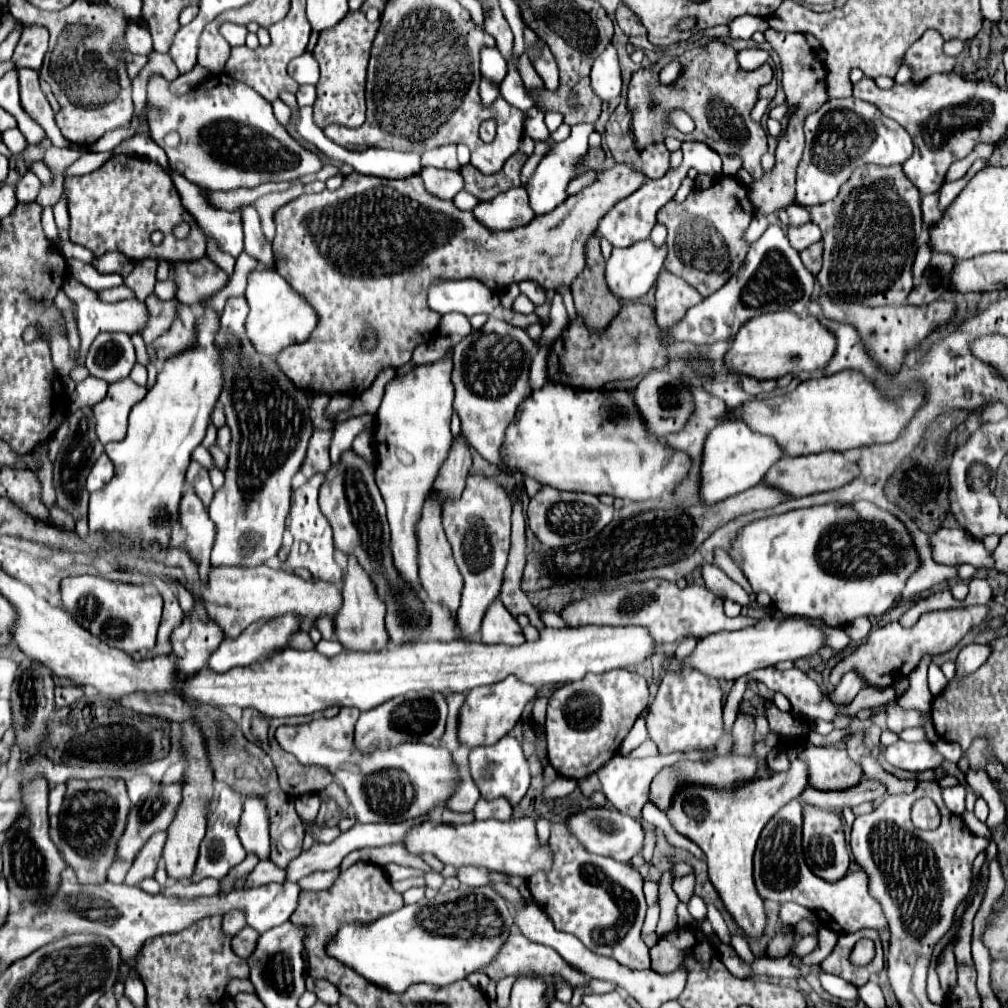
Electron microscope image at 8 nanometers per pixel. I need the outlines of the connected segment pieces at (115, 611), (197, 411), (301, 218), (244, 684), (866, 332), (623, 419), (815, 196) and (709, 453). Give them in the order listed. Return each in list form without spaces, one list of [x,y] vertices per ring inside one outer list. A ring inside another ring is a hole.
[[[83,575],[83,577],[67,577],[61,581],[61,597],[67,611],[79,619],[87,631],[105,641],[109,647],[117,647],[129,655],[145,649],[151,651],[155,647],[155,635],[161,619],[161,595],[155,591],[147,591],[143,585],[117,583],[103,577]]]
[[[207,301],[201,305],[203,315],[195,323],[193,345],[165,361],[155,385],[129,413],[127,437],[105,445],[105,453],[115,465],[115,477],[89,499],[89,531],[101,531],[105,541],[123,553],[137,545],[141,549],[153,545],[167,549],[171,545],[171,529],[179,519],[185,469],[193,449],[205,437],[221,395],[223,365],[221,347],[215,341],[221,315]],[[115,537],[127,539],[127,543],[117,545]]]
[[[615,163],[613,167],[597,173],[597,179],[583,187],[579,193],[567,197],[567,201],[563,201],[555,211],[547,213],[547,215],[537,215],[529,225],[525,227],[517,227],[517,229],[511,229],[511,231],[503,231],[503,233],[491,233],[489,229],[485,229],[475,217],[473,213],[469,211],[459,211],[453,201],[443,201],[443,199],[437,199],[429,193],[425,193],[425,187],[423,187],[423,181],[419,175],[413,175],[413,177],[405,177],[405,179],[397,179],[397,181],[389,181],[389,179],[381,179],[381,177],[371,177],[371,175],[359,175],[359,173],[349,173],[343,181],[343,185],[337,189],[337,191],[321,191],[321,193],[313,193],[313,195],[301,195],[297,199],[293,199],[291,203],[283,205],[279,211],[275,211],[275,225],[277,225],[277,233],[275,233],[275,259],[277,259],[277,273],[315,309],[319,321],[317,321],[317,327],[315,331],[311,333],[311,337],[303,343],[295,343],[295,345],[289,345],[285,347],[275,359],[277,359],[277,365],[281,367],[281,371],[289,377],[289,381],[293,381],[293,385],[297,385],[299,389],[305,389],[309,393],[315,393],[315,395],[361,395],[365,389],[371,387],[373,379],[377,377],[377,373],[391,365],[391,367],[401,367],[405,363],[411,361],[413,357],[413,349],[425,341],[429,341],[429,337],[433,339],[437,335],[437,325],[439,325],[439,319],[441,315],[431,311],[425,303],[425,293],[427,293],[427,287],[429,283],[435,279],[435,277],[445,277],[445,279],[477,279],[481,281],[483,285],[487,285],[493,293],[503,293],[505,287],[509,287],[511,283],[519,283],[519,281],[535,281],[539,283],[543,289],[555,289],[557,285],[561,283],[567,283],[571,285],[571,281],[577,277],[577,273],[585,267],[585,255],[583,255],[583,247],[587,243],[587,239],[597,231],[597,223],[599,219],[621,199],[625,199],[627,195],[631,195],[633,191],[637,191],[641,185],[645,183],[645,173],[635,169],[633,165],[621,165],[621,163]],[[367,325],[373,325],[377,329],[377,337],[379,337],[379,343],[377,347],[371,351],[371,353],[363,353],[359,343],[361,343],[361,335],[363,335],[363,329]]]
[[[583,625],[583,627],[543,627],[539,629],[539,639],[529,643],[525,641],[519,647],[511,645],[483,645],[483,643],[463,643],[463,641],[417,641],[401,647],[387,647],[383,651],[343,651],[335,657],[325,657],[319,651],[297,651],[285,649],[279,655],[273,655],[267,661],[251,663],[247,667],[233,667],[227,673],[213,673],[209,669],[199,671],[191,679],[181,679],[181,691],[195,701],[201,703],[217,703],[219,707],[239,705],[239,707],[255,707],[265,717],[293,717],[293,715],[311,715],[315,711],[323,711],[327,707],[357,707],[359,711],[375,709],[377,705],[405,695],[409,691],[457,691],[467,693],[477,685],[491,685],[507,675],[517,675],[523,681],[547,685],[547,683],[571,683],[581,681],[585,675],[607,673],[611,669],[635,667],[649,657],[653,657],[657,641],[645,627],[605,627],[605,625]]]
[[[829,295],[821,297],[821,309],[823,309],[825,317],[829,317],[829,319],[835,319],[841,323],[851,323],[859,331],[867,351],[877,361],[881,361],[881,365],[889,373],[897,373],[897,369],[903,363],[905,351],[915,347],[929,331],[933,331],[937,325],[945,323],[955,311],[953,303],[949,303],[949,301],[933,301],[927,307],[911,307],[911,305],[895,307],[895,305],[891,305],[891,307],[873,309],[873,307],[865,307],[865,305],[857,305],[857,303],[833,303],[833,299]]]
[[[555,383],[543,385],[519,405],[517,417],[507,429],[503,453],[509,467],[517,467],[523,475],[537,479],[541,485],[551,485],[561,491],[613,495],[629,501],[649,501],[659,499],[661,495],[673,495],[677,485],[687,479],[693,465],[687,453],[675,451],[659,439],[651,439],[645,419],[641,419],[641,411],[633,401],[633,391],[619,387],[583,391]]]
[[[855,97],[831,99],[803,121],[805,151],[797,167],[797,195],[795,201],[803,207],[823,205],[837,197],[843,181],[861,165],[901,165],[913,153],[909,133],[877,111],[875,105]]]
[[[741,419],[717,425],[709,433],[703,449],[701,497],[705,499],[705,503],[713,505],[731,495],[755,487],[759,481],[765,479],[765,473],[771,469],[773,463],[779,461],[779,457],[785,457],[785,451],[777,445],[777,441],[773,441],[773,437],[769,435],[753,433],[749,425],[745,425]]]

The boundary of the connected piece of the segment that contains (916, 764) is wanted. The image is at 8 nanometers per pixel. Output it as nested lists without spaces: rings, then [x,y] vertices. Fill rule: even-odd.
[[[897,741],[895,745],[889,745],[885,749],[885,759],[895,767],[913,773],[937,769],[943,763],[943,755],[935,749],[935,745],[927,741],[919,741],[919,743]]]

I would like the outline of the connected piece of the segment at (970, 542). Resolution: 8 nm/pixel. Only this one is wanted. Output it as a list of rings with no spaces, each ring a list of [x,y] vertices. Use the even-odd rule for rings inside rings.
[[[939,529],[931,535],[933,557],[945,565],[969,563],[977,569],[993,569],[993,553],[987,551],[981,539],[975,539],[965,529]]]

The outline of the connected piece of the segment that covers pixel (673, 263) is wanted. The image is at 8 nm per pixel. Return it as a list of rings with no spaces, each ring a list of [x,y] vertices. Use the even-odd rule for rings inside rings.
[[[727,175],[715,179],[715,185],[705,191],[691,191],[683,203],[669,201],[669,205],[657,213],[657,221],[669,231],[665,269],[685,279],[703,297],[709,297],[741,269],[749,251],[749,241],[745,241],[743,235],[751,217],[753,205],[747,199],[747,187]]]

